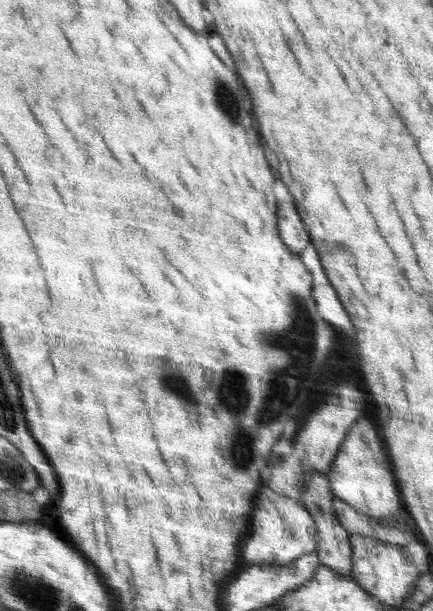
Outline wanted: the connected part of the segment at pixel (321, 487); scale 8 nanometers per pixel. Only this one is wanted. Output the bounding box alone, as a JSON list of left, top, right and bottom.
[302,471,352,575]

